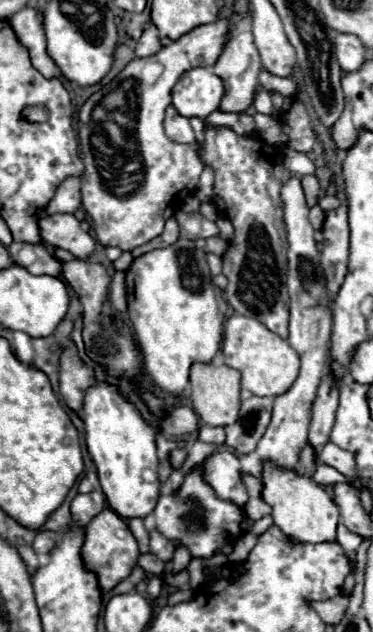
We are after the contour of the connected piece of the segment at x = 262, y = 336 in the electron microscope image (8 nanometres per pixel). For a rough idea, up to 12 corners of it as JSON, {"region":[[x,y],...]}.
{"region":[[232,315],[222,353],[242,389],[282,395],[296,351],[258,319]]}

